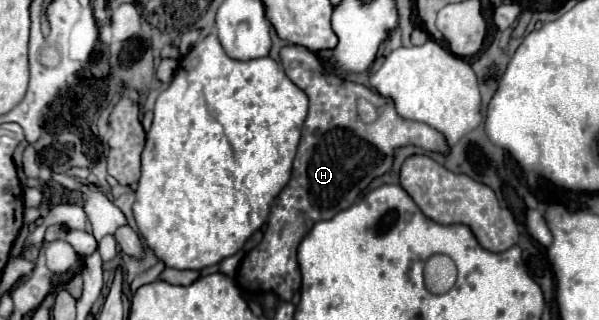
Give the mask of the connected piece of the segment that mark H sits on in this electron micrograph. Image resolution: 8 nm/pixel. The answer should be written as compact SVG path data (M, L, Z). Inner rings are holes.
M287 46L281 50L283 70L289 80L309 98L309 114L303 124L301 144L293 162L291 180L271 206L271 216L263 240L243 258L237 284L245 292L275 292L289 302L301 288L301 272L297 264L297 246L309 228L319 220L329 220L335 212L349 208L369 182L385 174L393 164L393 154L405 144L417 144L429 152L449 154L447 138L427 124L399 118L391 100L373 90L329 74L323 62L307 48ZM367 100L377 108L377 120L365 124L357 114L357 102Z

